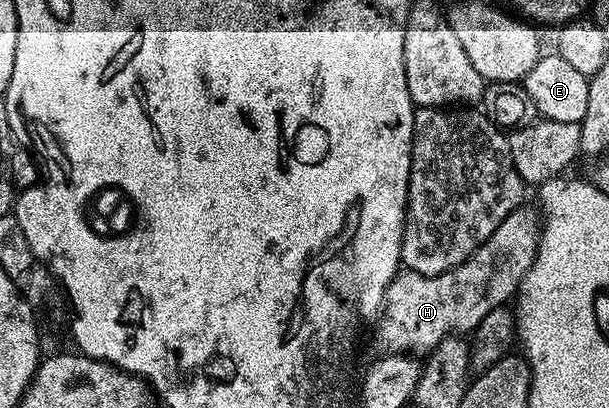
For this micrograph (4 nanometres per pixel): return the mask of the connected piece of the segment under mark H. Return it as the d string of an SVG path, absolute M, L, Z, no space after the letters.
M522 205L506 217L503 225L495 229L493 236L466 263L460 263L447 273L424 275L404 269L398 270L397 276L385 290L385 306L375 320L377 332L374 333L373 339L377 342L378 352L391 355L408 353L417 357L420 356L420 351L428 353L435 350L451 334L472 332L473 328L479 325L479 321L483 321L483 317L491 313L491 309L506 306L516 296L523 277L529 272L537 256L538 238L538 212L534 208L532 211L529 205Z

